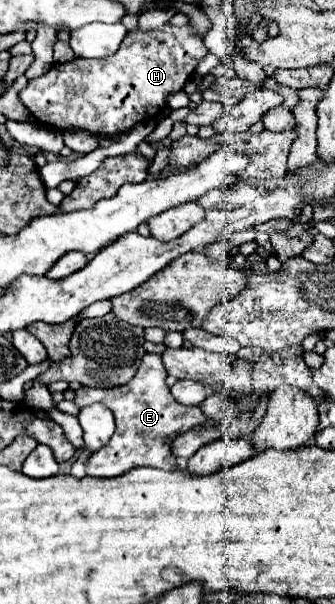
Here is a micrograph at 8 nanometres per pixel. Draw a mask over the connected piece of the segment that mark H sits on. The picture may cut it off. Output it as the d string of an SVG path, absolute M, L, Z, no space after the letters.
M171 23L153 31L131 31L115 55L103 59L83 59L75 57L69 63L55 63L45 75L31 79L21 91L19 101L29 109L29 113L41 123L53 129L85 129L99 137L107 133L127 133L133 125L149 121L167 107L167 97L185 89L187 81L195 73L199 61L209 55L209 49L203 43L203 35L195 33L195 25L187 23L185 27L173 27Z

